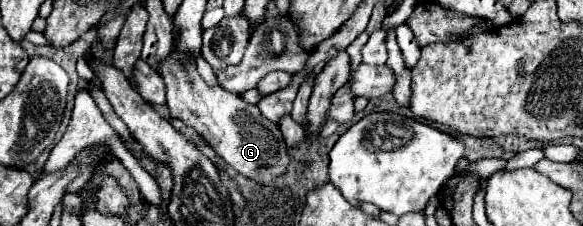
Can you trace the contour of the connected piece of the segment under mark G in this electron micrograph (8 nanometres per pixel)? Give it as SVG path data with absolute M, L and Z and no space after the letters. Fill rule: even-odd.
M175 44L171 48L171 62L159 66L159 74L167 86L167 106L171 118L183 120L187 126L195 128L199 136L239 174L267 184L281 176L289 164L287 148L279 126L261 116L255 104L247 104L239 94L231 94L221 86L207 86L205 80L195 70L183 70L179 58L175 58Z

